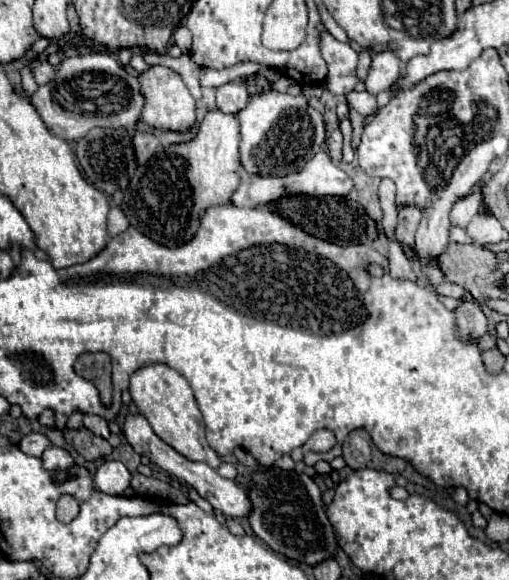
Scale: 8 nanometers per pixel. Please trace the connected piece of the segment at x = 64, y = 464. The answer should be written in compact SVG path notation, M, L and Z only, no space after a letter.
M52 446L46 449L42 455L42 463L46 471L66 471L72 469L76 465L74 457L57 446Z

